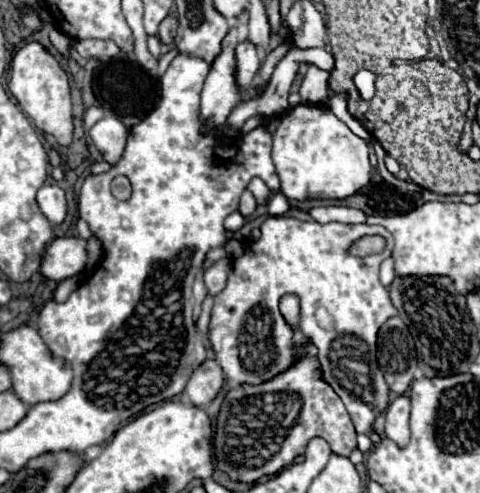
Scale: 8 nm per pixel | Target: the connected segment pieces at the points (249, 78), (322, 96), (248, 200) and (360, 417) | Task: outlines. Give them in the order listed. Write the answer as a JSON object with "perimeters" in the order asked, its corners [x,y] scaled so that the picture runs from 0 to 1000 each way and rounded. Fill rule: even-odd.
{"perimeters":[[[[506,81],[494,89],[490,110],[494,110],[494,170],[510,187],[523,174],[540,134],[544,134],[540,105],[535,105],[531,89],[523,89],[519,81]]],[[[644,134],[631,166],[627,166],[627,207],[631,211],[681,211],[685,203],[685,146],[660,138],[660,134]]],[[[513,385],[502,400],[502,414],[498,414],[498,430],[502,430],[502,438],[506,442],[515,442],[515,438],[523,438],[527,430],[531,430],[531,422],[535,422],[535,410],[531,410],[529,398]]],[[[602,438],[556,442],[542,460],[544,481],[529,489],[506,519],[498,519],[485,531],[485,552],[477,556],[473,584],[448,600],[440,661],[435,661],[435,690],[448,710],[452,734],[460,738],[473,767],[498,775],[498,779],[548,779],[552,771],[565,771],[569,763],[594,755],[594,746],[606,746],[627,714],[619,698],[610,694],[610,669],[594,657],[585,633],[581,633],[581,604],[590,596],[619,596],[627,604],[627,653],[623,669],[656,698],[660,726],[669,738],[669,767],[702,795],[702,803],[715,811],[735,864],[744,880],[765,880],[785,844],[802,836],[810,819],[810,783],[798,767],[798,755],[785,742],[785,669],[802,649],[827,637],[827,625],[815,617],[806,584],[790,572],[790,535],[815,519],[819,507],[819,479],[798,458],[769,458],[769,454],[715,454],[715,450],[685,450],[665,454],[656,446],[627,450]],[[765,475],[790,475],[802,483],[806,499],[790,515],[773,519],[731,519],[723,515],[723,503],[735,487],[765,479]],[[681,629],[694,645],[694,669],[673,669],[660,633]]]]}

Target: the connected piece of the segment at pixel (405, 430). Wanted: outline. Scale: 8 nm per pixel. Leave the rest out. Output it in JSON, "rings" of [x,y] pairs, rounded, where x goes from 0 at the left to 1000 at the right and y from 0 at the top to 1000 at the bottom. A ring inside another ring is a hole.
{"rings":[[[848,803],[823,807],[806,828],[802,884],[815,888],[831,909],[844,909],[852,901],[852,888],[856,888],[852,828],[856,828],[856,815],[852,815]]]}

